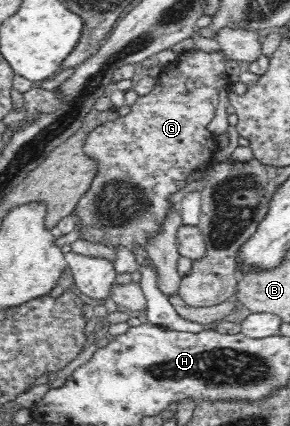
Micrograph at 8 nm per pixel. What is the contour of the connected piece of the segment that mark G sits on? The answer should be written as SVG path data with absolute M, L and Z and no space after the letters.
M195 49L179 55L174 62L163 66L163 71L159 75L161 78L157 80L153 91L149 92L146 96L139 97L135 104L130 106L130 112L128 114L124 117L119 116L109 120L109 122L105 122L105 124L101 124L101 126L97 126L91 130L86 138L84 149L85 155L89 156L89 159L97 161L97 172L91 181L89 190L79 199L74 210L79 217L79 237L81 239L87 240L87 242L97 242L97 244L113 247L123 246L123 248L128 248L133 253L137 246L147 246L149 238L155 236L157 232L161 232L161 226L163 226L163 222L165 222L169 210L174 206L173 202L169 201L169 196L175 194L175 192L181 192L181 189L187 186L189 174L199 168L203 168L203 166L210 165L214 159L214 155L219 152L214 139L215 135L207 129L207 126L209 126L209 122L211 122L215 116L215 110L217 110L217 105L219 105L219 95L231 85L230 77L227 73L227 66L225 66L226 61L227 58L222 51L202 52L199 49Z

